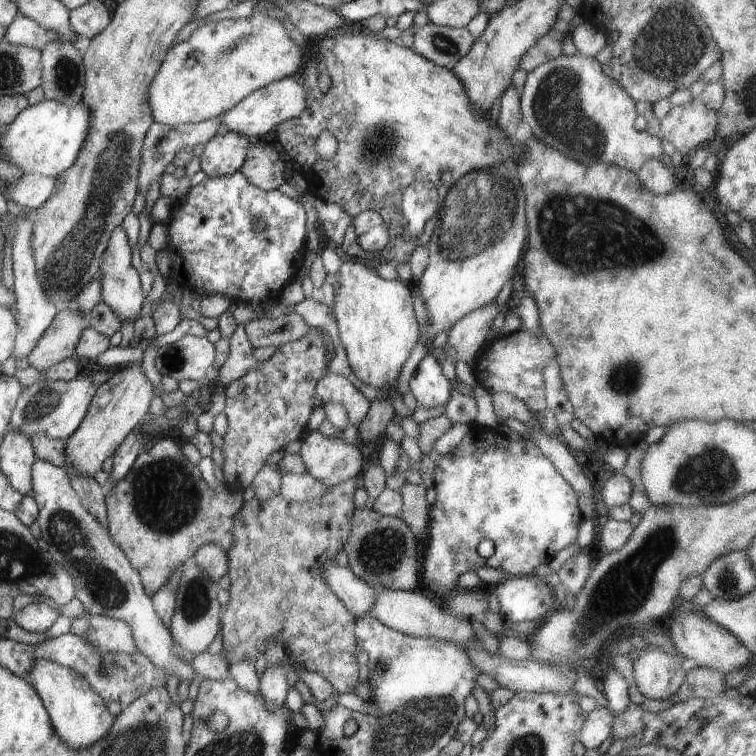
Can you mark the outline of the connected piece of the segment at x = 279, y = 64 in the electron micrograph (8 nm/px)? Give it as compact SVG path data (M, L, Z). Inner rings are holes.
M257 8L249 17L222 19L197 27L188 40L175 45L167 52L167 58L151 82L149 100L155 121L161 125L178 127L214 119L235 107L251 92L267 87L275 81L292 77L292 74L300 70L304 54L292 42L288 31L280 20L262 14Z

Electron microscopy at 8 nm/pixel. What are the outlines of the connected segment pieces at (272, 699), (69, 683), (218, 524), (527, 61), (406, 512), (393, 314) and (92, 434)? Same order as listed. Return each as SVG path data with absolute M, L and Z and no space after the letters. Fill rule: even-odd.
M277 664L267 665L262 679L259 680L259 693L268 711L275 711L285 706L284 701L291 687L286 682L286 671L287 668Z
M37 660L30 681L50 713L55 732L72 750L82 751L102 742L108 730L114 728L114 716L80 673L47 660Z
M170 438L154 440L149 448L140 453L128 474L110 486L105 496L109 535L137 570L145 593L149 595L168 583L171 574L188 559L192 559L203 545L214 543L227 551L234 540L235 516L244 504L242 491L230 491L224 483L215 491L208 488L198 472L198 466L186 462L178 448L180 446Z
M550 30L548 34L541 36L534 46L531 46L520 59L519 68L529 73L547 60L562 55L562 40L566 33L554 33Z
M408 481L400 488L403 498L403 511L399 516L405 521L421 542L421 549L427 534L429 512L431 505L426 501L426 488L421 484L412 484Z
M349 257L331 281L335 290L333 315L354 374L372 388L386 390L386 386L398 379L421 333L414 316L410 288L397 279L380 278L374 270L362 266L360 262L352 262Z
M142 361L119 369L112 378L102 383L91 404L90 412L76 432L65 440L66 472L77 471L83 477L92 477L101 470L102 463L115 454L124 439L148 418L154 388L142 371Z

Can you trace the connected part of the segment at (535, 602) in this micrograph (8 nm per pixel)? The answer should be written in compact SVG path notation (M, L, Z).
M506 573L504 579L490 589L497 596L501 606L499 614L506 621L542 620L554 609L550 587L533 574Z

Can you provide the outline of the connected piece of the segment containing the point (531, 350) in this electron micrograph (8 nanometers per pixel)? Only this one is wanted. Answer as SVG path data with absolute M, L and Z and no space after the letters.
M540 323L536 335L518 330L486 342L486 345L481 346L481 351L476 356L471 370L477 384L490 396L510 393L525 402L537 420L541 420L547 409L544 371L548 363L554 361L555 354L556 349L541 330Z

